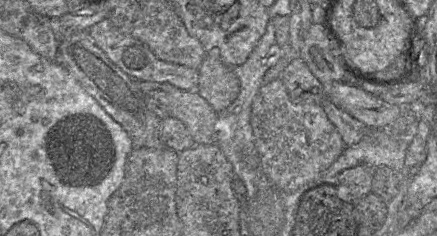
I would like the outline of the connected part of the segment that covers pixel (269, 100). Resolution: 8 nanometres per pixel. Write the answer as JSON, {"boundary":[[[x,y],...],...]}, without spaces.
{"boundary":[[[280,78],[261,86],[252,103],[250,123],[263,173],[285,192],[294,192],[312,181],[346,147],[321,104],[293,103]]]}

